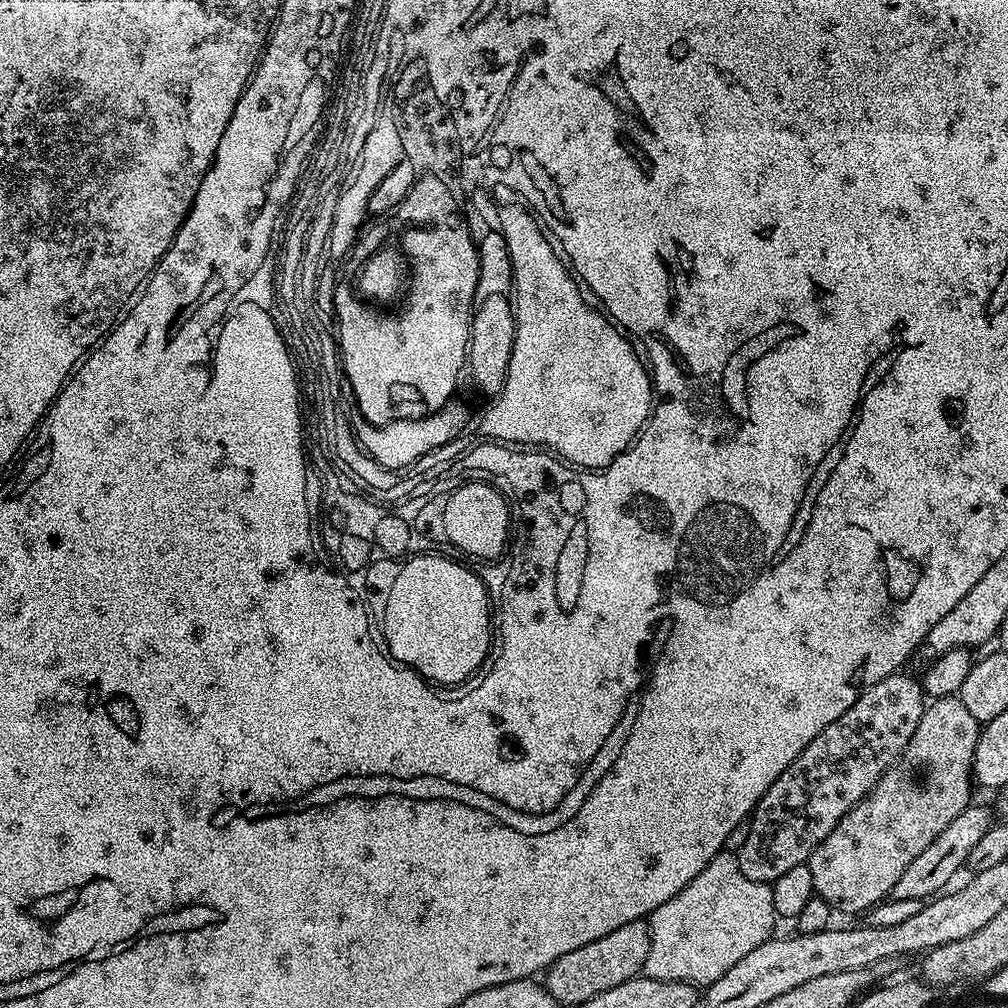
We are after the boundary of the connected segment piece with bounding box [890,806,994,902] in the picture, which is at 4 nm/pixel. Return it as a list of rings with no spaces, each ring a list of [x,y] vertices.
[[[970,806],[962,810],[962,814],[958,814],[958,818],[954,818],[954,822],[950,822],[950,826],[946,826],[946,830],[942,830],[942,834],[938,834],[938,838],[930,842],[930,846],[926,846],[926,850],[922,850],[922,854],[918,854],[914,862],[910,862],[910,866],[906,866],[902,878],[898,878],[892,888],[891,899],[914,898],[924,902],[943,893],[951,885],[948,883],[955,878],[956,871],[967,865],[970,850],[974,850],[974,845],[981,840],[982,834],[986,834],[988,827],[994,823],[991,811],[988,813],[986,809],[976,807]]]

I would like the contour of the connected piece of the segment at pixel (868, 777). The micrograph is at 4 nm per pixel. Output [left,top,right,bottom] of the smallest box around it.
[736,672,925,884]

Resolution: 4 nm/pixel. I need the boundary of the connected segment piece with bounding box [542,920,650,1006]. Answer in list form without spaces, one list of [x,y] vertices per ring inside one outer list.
[[[644,920],[626,922],[626,926],[610,930],[610,934],[605,934],[603,938],[586,942],[586,946],[570,950],[570,954],[562,954],[562,958],[558,958],[543,973],[542,983],[560,1005],[578,1006],[594,998],[594,994],[602,994],[602,990],[614,990],[614,986],[622,986],[622,982],[641,975],[646,954],[650,954],[650,930],[647,923]]]

